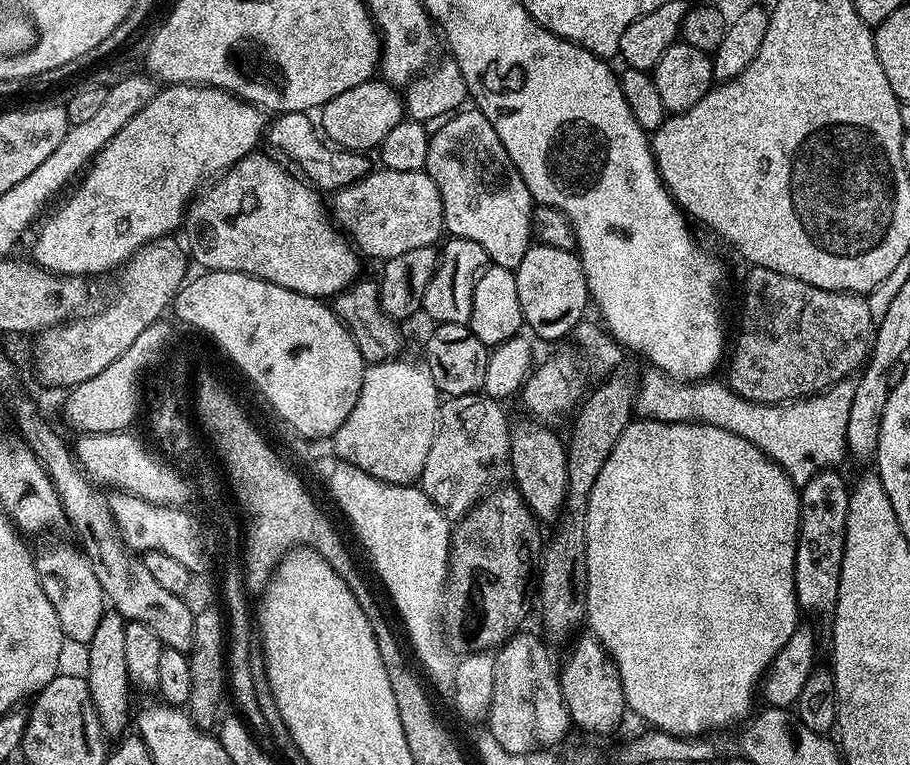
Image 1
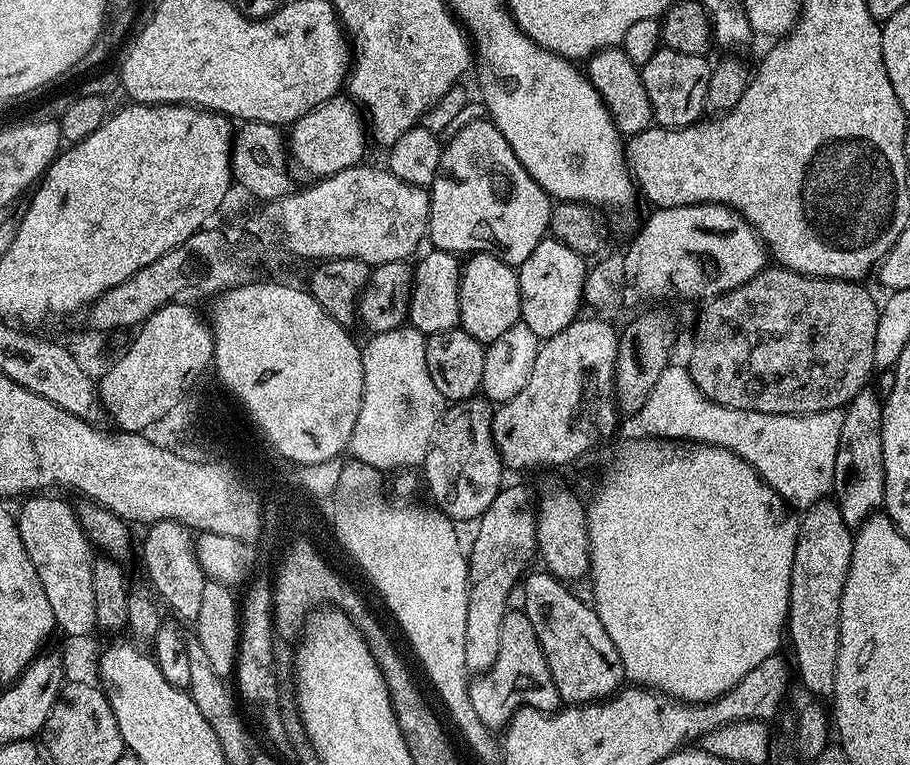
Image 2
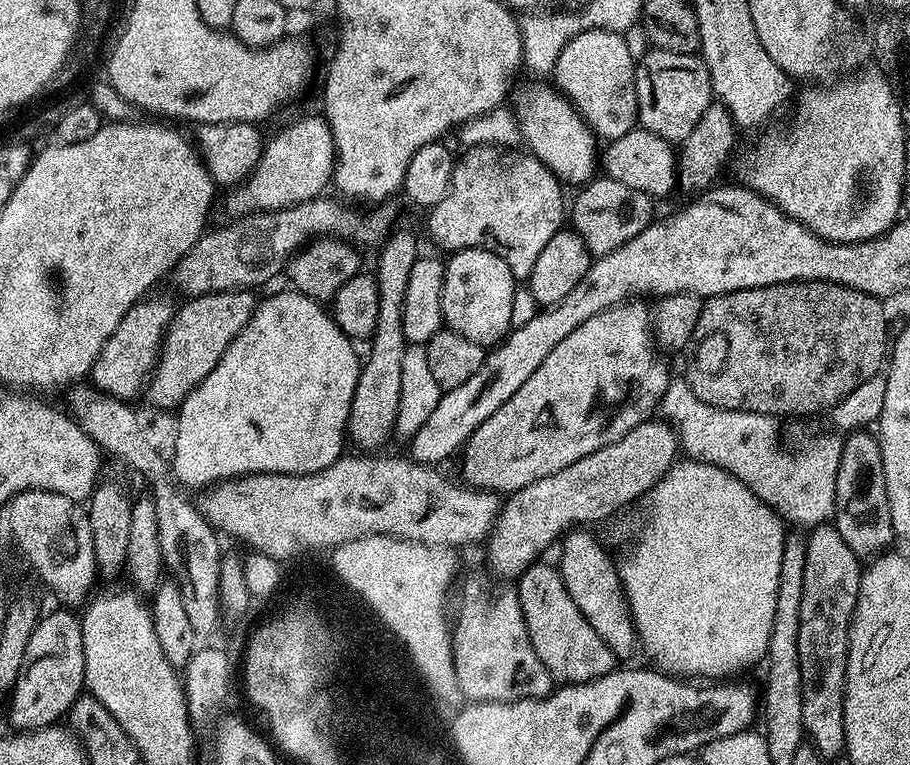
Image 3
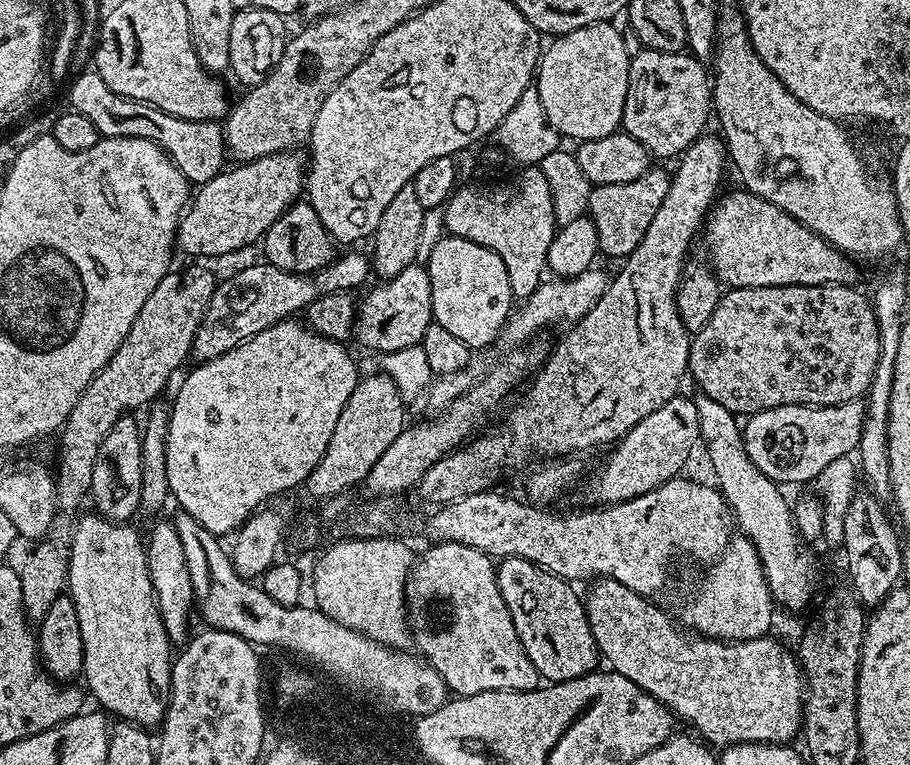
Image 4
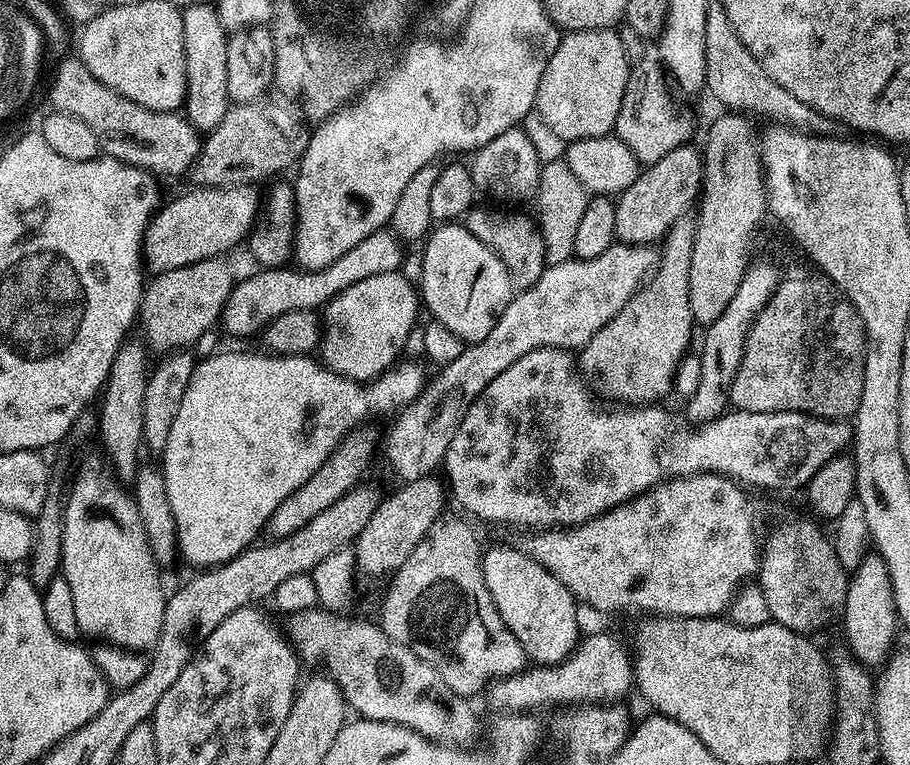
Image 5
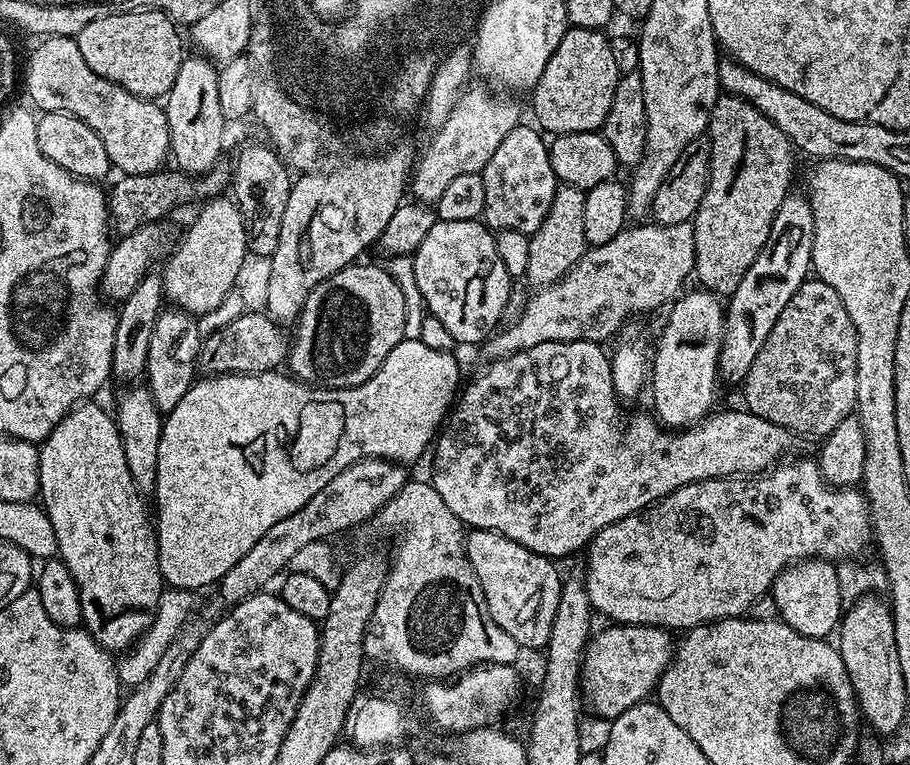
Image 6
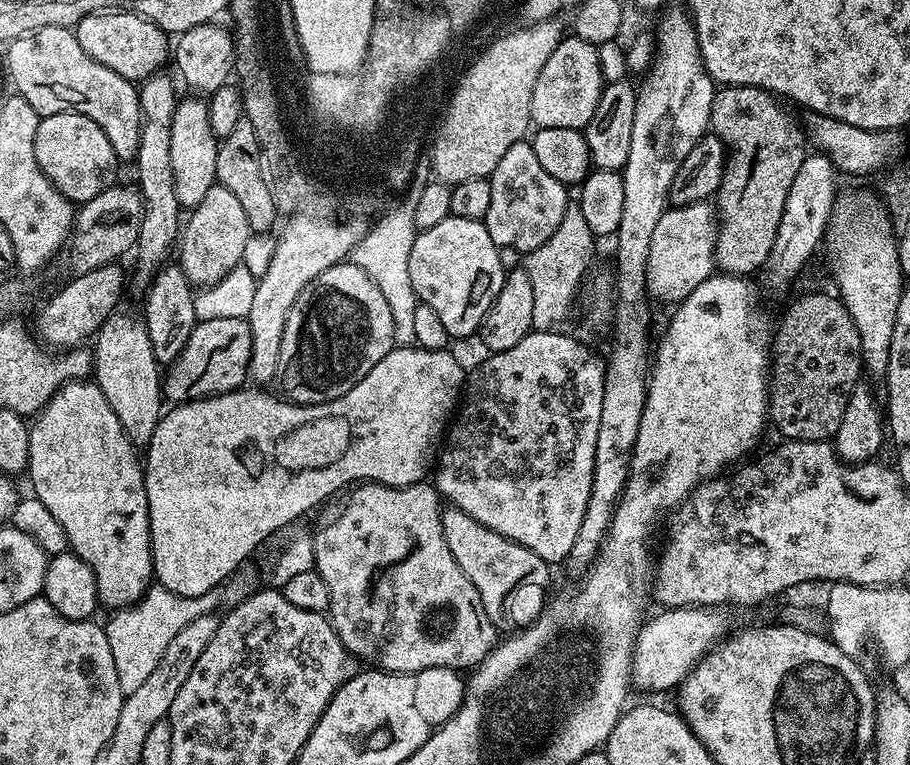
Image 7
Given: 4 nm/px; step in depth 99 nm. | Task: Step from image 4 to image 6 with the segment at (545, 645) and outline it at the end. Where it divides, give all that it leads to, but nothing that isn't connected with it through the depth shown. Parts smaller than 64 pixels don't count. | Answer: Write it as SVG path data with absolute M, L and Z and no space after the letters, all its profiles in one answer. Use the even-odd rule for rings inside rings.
M473 528L467 533L464 545L470 566L474 574L478 574L478 582L482 586L482 594L486 598L486 606L490 610L490 618L510 634L520 644L521 649L543 649L551 638L551 627L554 626L555 614L558 612L562 575L555 568L553 561L540 556L534 550L498 534L494 530Z

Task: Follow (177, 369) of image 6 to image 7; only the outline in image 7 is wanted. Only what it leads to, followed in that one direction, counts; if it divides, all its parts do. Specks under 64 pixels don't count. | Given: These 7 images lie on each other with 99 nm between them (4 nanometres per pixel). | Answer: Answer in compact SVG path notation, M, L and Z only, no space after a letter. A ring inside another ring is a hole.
M169 262L152 277L152 282L147 292L143 293L142 300L144 300L142 319L146 326L146 334L150 338L150 346L154 350L154 358L161 366L171 366L178 358L178 354L182 354L182 346L186 346L186 338L190 338L198 322L194 310L193 285L188 283L179 263Z

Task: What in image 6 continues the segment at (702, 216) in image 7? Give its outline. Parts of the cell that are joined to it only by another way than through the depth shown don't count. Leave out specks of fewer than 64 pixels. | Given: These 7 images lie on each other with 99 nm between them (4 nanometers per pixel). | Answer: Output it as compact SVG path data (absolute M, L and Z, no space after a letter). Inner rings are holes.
M644 223L648 224L642 225L641 228L626 226L614 238L610 238L610 242L597 248L589 247L577 264L560 280L537 287L536 293L523 301L523 307L518 312L520 317L509 328L501 327L484 341L482 351L488 355L487 359L501 360L511 352L521 352L542 342L578 342L579 340L605 342L604 340L608 339L611 341L631 317L628 316L631 312L644 312L647 308L658 308L662 304L671 305L681 295L685 287L683 284L687 282L688 276L690 280L696 271L694 230L691 223Z

